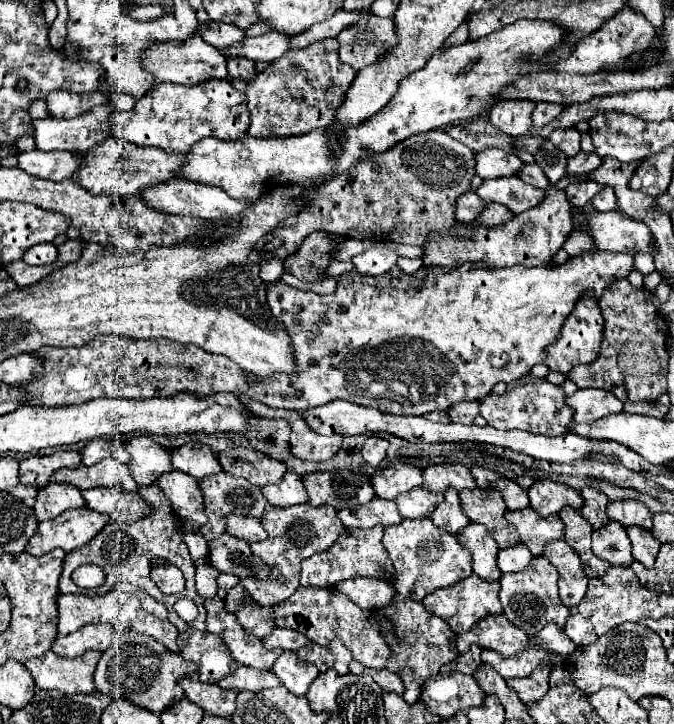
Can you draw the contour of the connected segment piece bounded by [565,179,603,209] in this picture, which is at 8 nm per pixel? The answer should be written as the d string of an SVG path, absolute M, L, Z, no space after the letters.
M591 179L589 181L583 181L583 183L575 183L575 185L569 185L565 189L565 193L569 195L569 201L573 207L583 207L587 201L593 199L593 195L597 195L603 187L599 183L593 183Z

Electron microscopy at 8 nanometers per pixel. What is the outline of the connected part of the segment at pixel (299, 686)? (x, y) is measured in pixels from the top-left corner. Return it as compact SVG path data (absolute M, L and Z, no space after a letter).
M283 651L271 669L281 683L297 695L307 695L313 679L317 679L319 671L311 663L303 663L293 651Z

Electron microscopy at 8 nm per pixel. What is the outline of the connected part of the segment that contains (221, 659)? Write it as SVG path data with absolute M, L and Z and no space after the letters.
M185 631L177 639L181 657L199 667L199 679L207 683L217 683L231 675L239 665L231 657L219 635L209 631Z

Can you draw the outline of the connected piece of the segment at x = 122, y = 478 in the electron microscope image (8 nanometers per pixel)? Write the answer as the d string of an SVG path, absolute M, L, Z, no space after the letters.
M103 459L93 467L77 467L77 469L59 469L51 477L53 483L71 483L77 489L91 487L115 487L123 493L133 493L139 489L135 479L129 475L129 467L119 463L117 459Z

